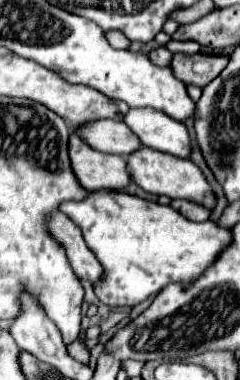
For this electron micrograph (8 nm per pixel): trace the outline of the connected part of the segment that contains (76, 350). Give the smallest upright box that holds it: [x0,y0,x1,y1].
[68,330,90,364]

